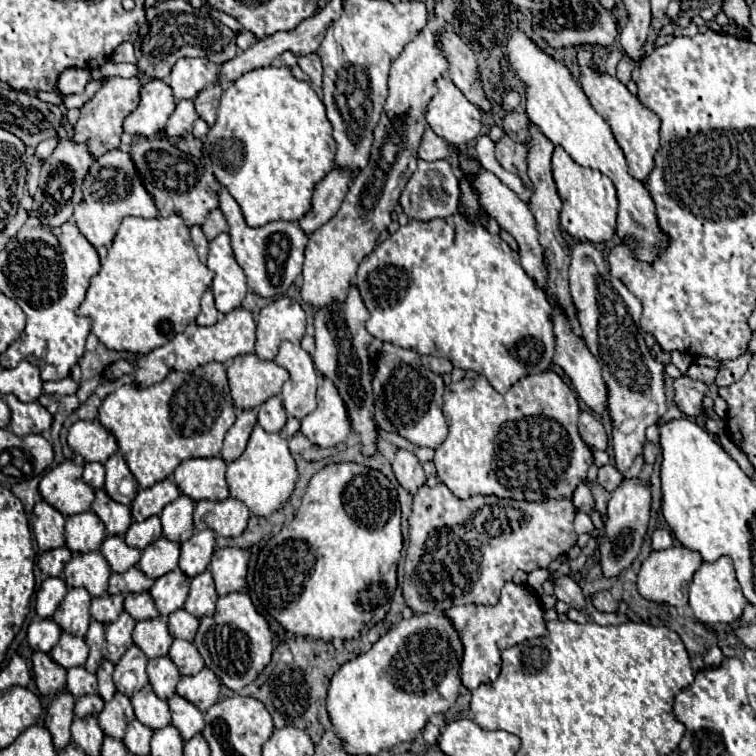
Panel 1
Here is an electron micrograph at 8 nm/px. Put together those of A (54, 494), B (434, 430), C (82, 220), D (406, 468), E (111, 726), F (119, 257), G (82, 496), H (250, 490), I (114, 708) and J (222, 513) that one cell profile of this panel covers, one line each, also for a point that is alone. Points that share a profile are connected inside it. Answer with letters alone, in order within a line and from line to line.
A G
B
C
D
E I
F
H
J

